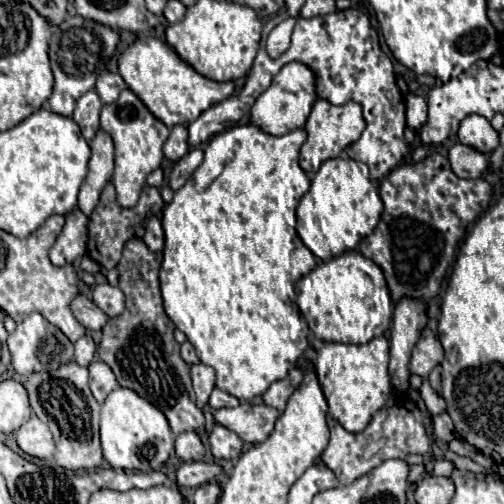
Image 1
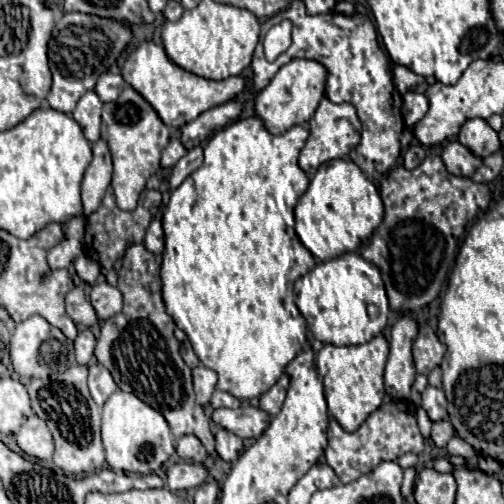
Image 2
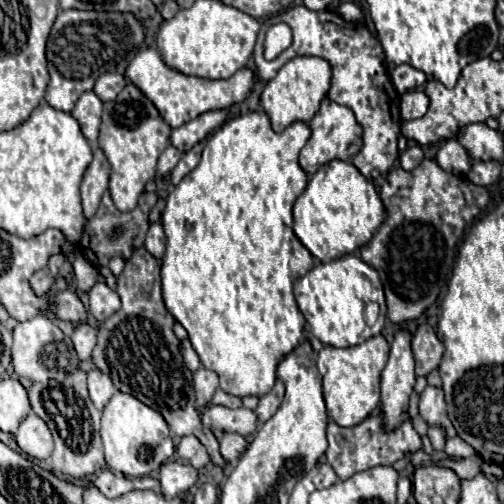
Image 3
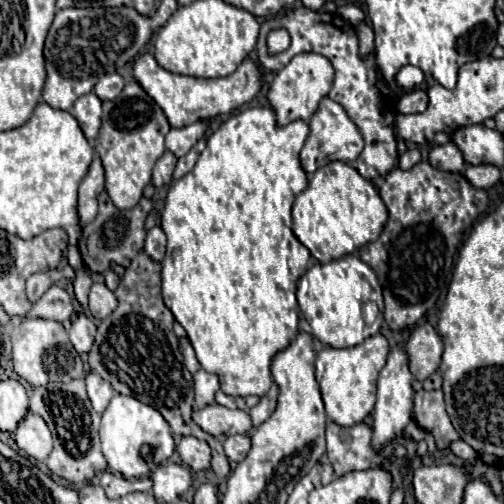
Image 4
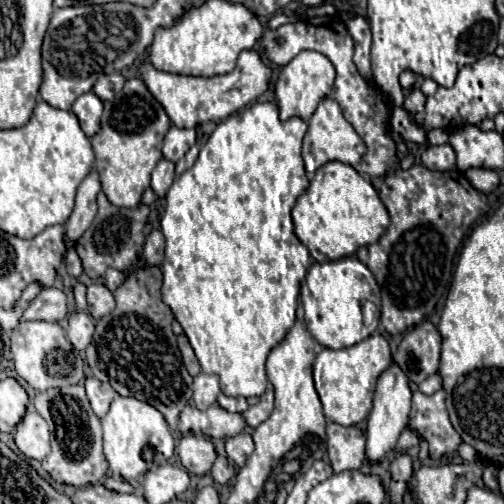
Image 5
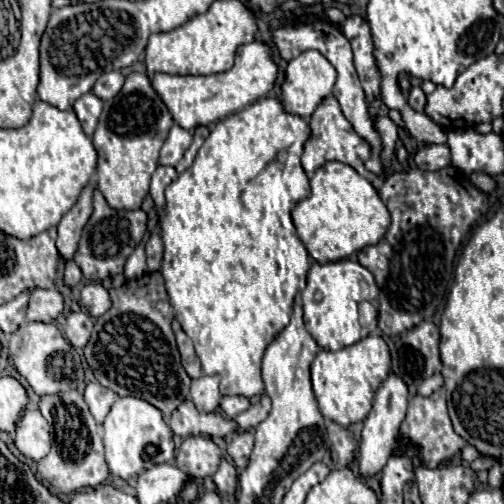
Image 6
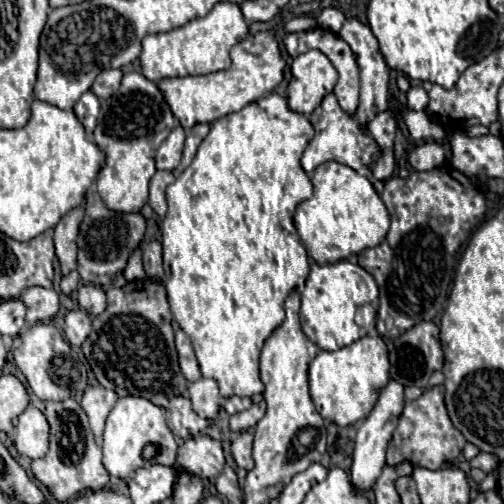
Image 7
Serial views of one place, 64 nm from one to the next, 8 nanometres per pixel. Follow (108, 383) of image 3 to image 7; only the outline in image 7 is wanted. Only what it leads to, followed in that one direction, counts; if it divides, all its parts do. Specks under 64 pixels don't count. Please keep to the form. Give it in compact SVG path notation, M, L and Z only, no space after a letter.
M102 386L86 388L86 392L84 392L82 400L80 400L80 406L88 416L88 422L90 422L90 428L94 432L96 442L100 442L100 438L102 438L106 416L112 410L112 406L116 404L116 400L118 400L116 392L106 390Z

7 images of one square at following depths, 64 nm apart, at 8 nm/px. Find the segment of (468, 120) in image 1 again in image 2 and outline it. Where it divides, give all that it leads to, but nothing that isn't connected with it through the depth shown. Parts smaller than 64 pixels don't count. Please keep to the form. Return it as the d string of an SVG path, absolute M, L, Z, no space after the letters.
M468 120L464 128L460 128L458 142L464 144L474 156L478 158L488 158L496 150L500 150L500 140L498 132L494 132L486 120Z

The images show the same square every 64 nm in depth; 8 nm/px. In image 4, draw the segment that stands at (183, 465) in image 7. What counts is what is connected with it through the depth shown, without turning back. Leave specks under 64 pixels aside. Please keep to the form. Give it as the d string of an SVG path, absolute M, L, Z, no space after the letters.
M184 436L180 440L180 444L176 446L182 462L194 470L194 472L200 472L200 470L206 470L210 468L210 460L212 460L212 454L210 454L210 446L194 436Z

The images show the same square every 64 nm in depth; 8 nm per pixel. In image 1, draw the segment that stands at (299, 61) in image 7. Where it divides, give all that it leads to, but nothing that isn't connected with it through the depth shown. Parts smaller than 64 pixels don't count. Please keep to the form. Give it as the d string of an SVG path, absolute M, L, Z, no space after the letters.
M290 62L286 64L272 80L270 88L258 96L254 102L250 114L252 122L260 124L264 132L272 136L282 136L284 132L290 132L292 128L302 128L306 124L306 118L312 112L312 106L316 102L316 74L310 66L302 62Z

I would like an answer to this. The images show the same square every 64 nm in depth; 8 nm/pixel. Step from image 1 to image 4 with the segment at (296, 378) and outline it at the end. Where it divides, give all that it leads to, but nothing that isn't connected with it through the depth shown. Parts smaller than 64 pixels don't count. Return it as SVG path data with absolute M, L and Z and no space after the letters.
M272 384L272 388L260 398L260 402L254 408L250 408L250 418L252 418L254 426L260 426L274 412L276 396L278 396L278 388L276 388L276 384Z

